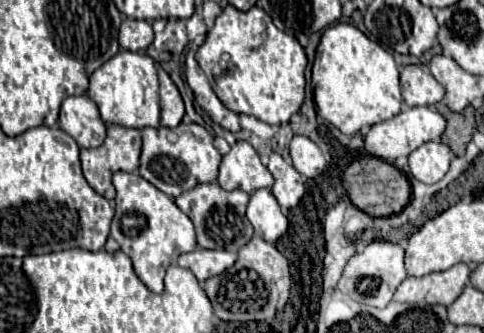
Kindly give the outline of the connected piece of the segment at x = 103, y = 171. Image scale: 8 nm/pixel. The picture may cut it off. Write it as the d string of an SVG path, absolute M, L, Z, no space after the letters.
M108 126L108 136L106 142L98 148L82 148L80 150L80 160L82 160L82 170L84 178L88 184L106 200L114 200L116 190L112 186L112 174L114 172L138 172L138 158L140 158L140 148L142 148L142 134L140 130L134 128L124 128L124 126Z

